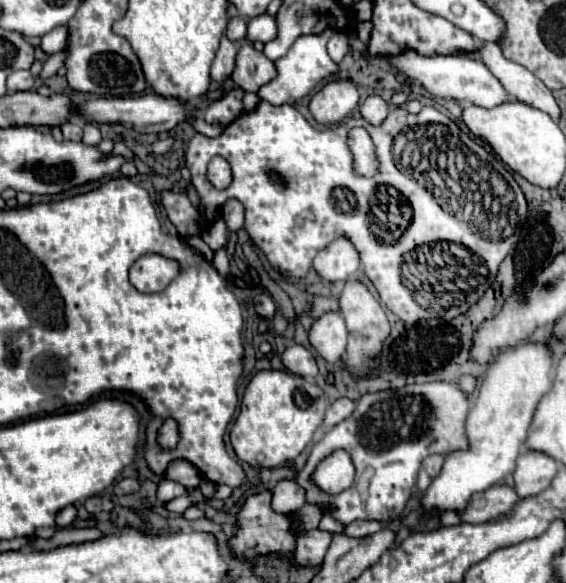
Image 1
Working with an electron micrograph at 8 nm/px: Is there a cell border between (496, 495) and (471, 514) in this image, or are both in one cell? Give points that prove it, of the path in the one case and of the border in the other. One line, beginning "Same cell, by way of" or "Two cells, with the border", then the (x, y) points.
Same cell, by way of (474, 514)

